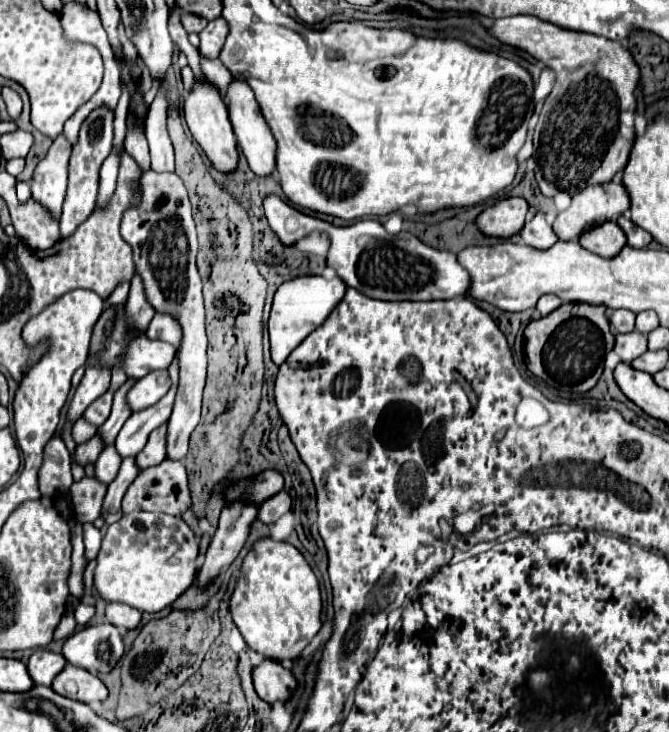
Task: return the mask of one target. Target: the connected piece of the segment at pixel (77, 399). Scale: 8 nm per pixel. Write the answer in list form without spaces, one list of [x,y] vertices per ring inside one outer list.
[[[95,365],[87,367],[85,377],[81,379],[79,387],[75,389],[73,399],[67,405],[67,417],[65,417],[65,421],[67,423],[75,423],[81,417],[81,413],[87,409],[87,405],[93,403],[101,393],[107,391],[109,381],[111,381],[111,373],[109,371],[99,369]]]

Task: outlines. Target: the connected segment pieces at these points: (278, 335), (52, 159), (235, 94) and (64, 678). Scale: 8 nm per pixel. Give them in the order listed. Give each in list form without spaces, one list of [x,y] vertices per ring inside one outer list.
[[[319,275],[297,277],[291,281],[285,281],[275,291],[273,307],[271,307],[271,315],[267,323],[267,331],[271,339],[271,359],[275,365],[281,365],[289,357],[289,353],[333,313],[333,309],[345,297],[345,291],[347,291],[347,285],[343,285],[339,277],[325,279]]]
[[[61,133],[49,153],[37,163],[33,179],[31,179],[31,191],[33,199],[43,203],[53,217],[61,215],[61,205],[67,191],[67,161],[71,157],[71,143],[67,141],[65,133]]]
[[[233,79],[227,87],[225,99],[227,99],[227,109],[229,109],[229,121],[231,121],[233,133],[237,137],[237,145],[241,147],[251,171],[255,175],[269,175],[275,167],[275,139],[253,97],[253,89],[243,79]]]
[[[67,665],[63,673],[59,673],[51,685],[55,693],[69,697],[73,701],[83,701],[83,703],[93,703],[93,701],[105,701],[107,699],[107,687],[103,681],[75,665]]]

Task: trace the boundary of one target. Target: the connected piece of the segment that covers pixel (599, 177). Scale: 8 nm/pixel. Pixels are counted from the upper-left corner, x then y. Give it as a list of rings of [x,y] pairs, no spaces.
[[[531,15],[497,19],[491,33],[507,45],[527,51],[557,73],[555,87],[539,115],[543,129],[535,179],[541,193],[545,197],[559,191],[575,195],[591,183],[611,181],[627,163],[635,139],[633,91],[639,81],[639,67],[627,47],[619,41],[563,29]]]

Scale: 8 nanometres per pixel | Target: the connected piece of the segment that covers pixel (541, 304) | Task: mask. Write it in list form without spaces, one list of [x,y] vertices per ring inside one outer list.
[[[543,295],[539,301],[537,301],[537,309],[541,311],[541,315],[547,315],[551,311],[555,311],[563,301],[555,295]]]

